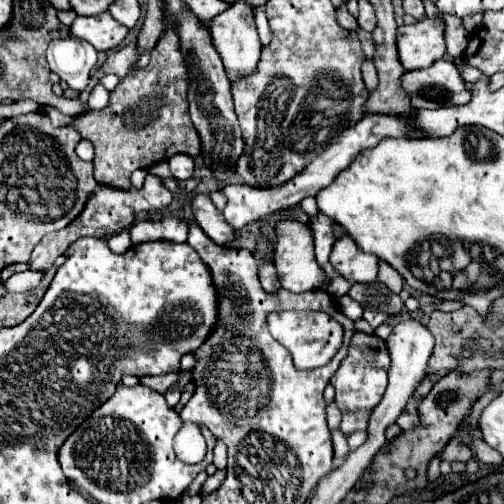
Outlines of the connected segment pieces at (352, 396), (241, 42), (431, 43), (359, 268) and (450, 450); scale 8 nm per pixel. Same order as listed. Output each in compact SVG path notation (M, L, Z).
M355 332L349 346L349 354L343 358L339 370L333 374L331 384L335 388L335 404L341 412L373 410L381 402L387 388L387 372L391 366L389 350L385 350L385 340L379 336L369 336L365 332Z
M243 2L231 4L225 12L217 14L217 18L211 20L211 38L213 38L213 46L219 52L227 78L229 82L239 82L241 78L247 78L249 74L253 74L253 68L257 68L259 62L259 54L261 54L261 42L257 36L257 28L255 28L255 20L253 20L253 10L249 6L245 6Z
M425 16L411 26L401 26L397 32L397 48L405 70L427 68L429 62L445 56L445 22Z
M343 234L331 250L329 256L333 268L351 284L359 282L359 284L367 284L367 282L375 282L377 280L377 272L379 272L379 258L373 254L365 254L361 252L355 242L351 240L351 236Z
M458 436L453 437L442 453L442 459L448 462L462 461L467 462L472 458L471 450L462 445Z

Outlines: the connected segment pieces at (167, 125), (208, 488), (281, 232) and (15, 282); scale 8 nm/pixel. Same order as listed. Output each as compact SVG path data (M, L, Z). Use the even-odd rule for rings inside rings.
M169 28L151 50L151 62L145 68L125 76L109 96L109 104L101 110L85 110L77 116L67 116L53 106L43 106L53 126L73 126L85 140L93 142L94 178L99 184L109 184L127 190L131 174L137 168L169 160L173 154L199 154L199 134L189 118L187 108L187 70L179 52L179 38Z
M217 470L213 476L209 476L207 480L205 480L205 484L201 486L201 490L199 490L199 494L201 496L205 496L205 494L211 494L213 490L217 490L219 486L221 486L221 482L225 480L225 470Z
M283 218L275 226L275 268L279 282L289 292L307 292L317 290L325 282L325 270L315 260L313 250L313 230L309 224L295 220L295 218Z
M25 270L21 274L13 274L7 282L3 282L3 286L7 292L27 292L27 290L35 288L41 278L43 278L43 272Z

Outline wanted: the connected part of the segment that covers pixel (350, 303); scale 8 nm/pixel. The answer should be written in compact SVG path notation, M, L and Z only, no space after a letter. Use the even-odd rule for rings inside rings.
M347 294L339 300L339 308L341 308L341 310L347 314L347 318L351 318L351 320L361 318L361 314L363 314L361 304L359 304L359 302L355 302L355 300L351 300Z

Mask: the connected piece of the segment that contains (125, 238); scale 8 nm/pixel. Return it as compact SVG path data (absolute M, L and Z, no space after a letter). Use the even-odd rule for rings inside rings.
M123 230L123 232L119 232L119 234L113 234L113 236L107 240L107 244L109 244L109 248L111 248L115 254L123 254L123 252L127 252L129 246L131 246L129 232Z

